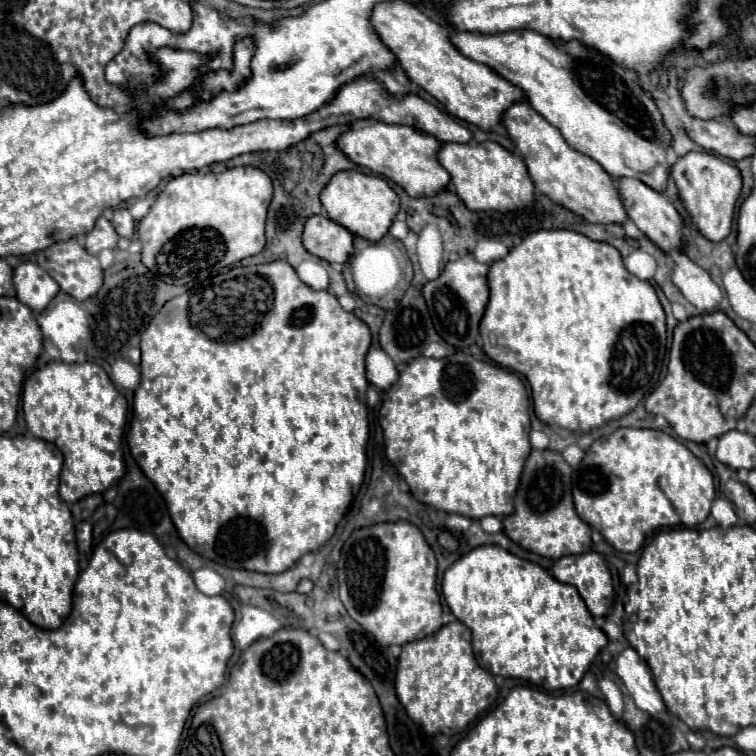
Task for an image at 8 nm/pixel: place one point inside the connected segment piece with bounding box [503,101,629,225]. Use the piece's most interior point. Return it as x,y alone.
572,179

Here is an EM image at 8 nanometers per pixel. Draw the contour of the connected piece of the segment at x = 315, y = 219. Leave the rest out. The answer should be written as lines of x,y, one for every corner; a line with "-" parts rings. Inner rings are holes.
313,215
305,223
303,245
327,263
345,263
353,253
353,235
327,215

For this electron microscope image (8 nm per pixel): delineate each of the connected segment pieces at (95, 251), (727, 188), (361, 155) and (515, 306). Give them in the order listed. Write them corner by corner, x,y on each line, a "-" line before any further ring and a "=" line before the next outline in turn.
99,217
93,231
85,237
85,251
91,255
99,255
103,249
115,249
119,235
113,231
113,225
107,217
=
687,153
671,169
671,179
675,181
679,189
679,197
685,203
687,211
693,217
693,223
699,227
699,231
711,239
711,241
723,241
733,225
733,213
735,203
741,193
741,173
739,169
723,161
711,153
=
373,123
367,127
355,127
343,133
337,141
337,147
345,151
345,155
361,165
371,169
377,175
393,179
401,185
411,197
433,197
447,189
451,183
451,175
439,163
437,153
441,149
441,141
433,135
417,131
409,125
389,125
389,123
=
541,229
535,233
529,233
521,245
513,247
505,259
499,259
491,265
489,269
489,303
485,309
485,315
481,319
481,329
483,329
483,351
487,357
507,369
513,369
517,373
523,373
531,385
533,391
533,405
535,405
535,415
547,423
547,425
557,425
565,427
569,431
577,429
593,429
599,427
611,419
617,419
625,413
629,413
641,399
645,399
659,381
661,365
665,359
665,337
666,337
666,316
659,297
649,281
641,281
635,275
631,275
625,267
623,261
619,259
619,251
611,247
609,243
599,243
591,241
589,237
567,231
567,229

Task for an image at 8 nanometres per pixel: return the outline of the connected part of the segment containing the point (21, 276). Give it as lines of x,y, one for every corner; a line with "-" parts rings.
21,261
13,271
17,299
31,311
43,311
59,293
59,285
37,263

